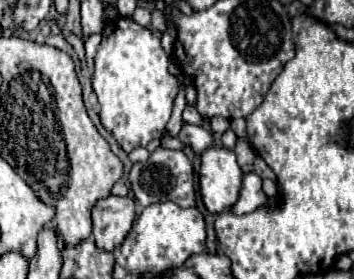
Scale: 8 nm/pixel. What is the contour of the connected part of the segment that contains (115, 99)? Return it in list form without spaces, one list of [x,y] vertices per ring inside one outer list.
[[[116,18],[106,24],[96,54],[92,88],[100,102],[102,126],[114,134],[126,152],[146,146],[152,138],[162,138],[180,90],[178,80],[168,72],[168,64],[170,56],[162,50],[160,38],[150,28],[130,18]]]

